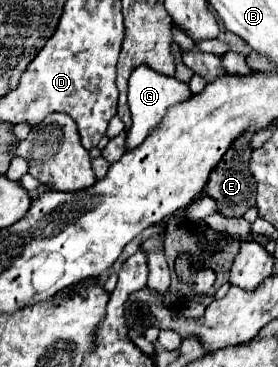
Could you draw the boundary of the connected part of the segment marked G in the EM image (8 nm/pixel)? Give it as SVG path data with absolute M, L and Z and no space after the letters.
M141 66L139 70L133 70L131 78L129 78L129 108L131 108L131 118L133 118L133 126L127 132L127 146L135 148L139 146L147 134L159 126L161 118L165 116L165 112L177 104L183 102L185 98L191 96L189 84L183 84L175 78L167 78L163 74L157 74L155 70L149 70L147 66Z

